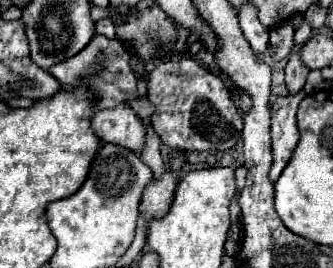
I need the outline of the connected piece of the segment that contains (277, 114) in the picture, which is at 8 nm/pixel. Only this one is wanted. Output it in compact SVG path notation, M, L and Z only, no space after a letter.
M299 91L297 95L275 97L271 103L271 151L273 151L273 167L269 169L271 183L279 179L299 141L295 113L303 97L305 93Z

